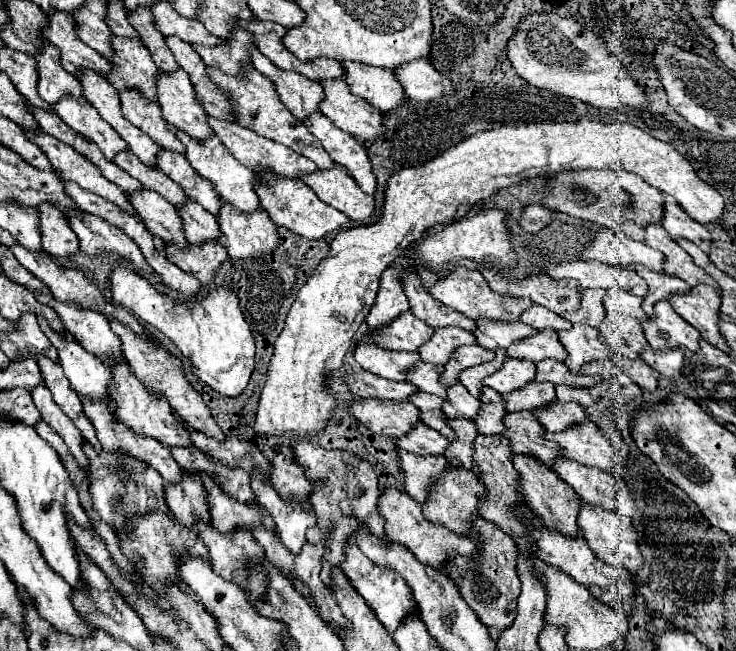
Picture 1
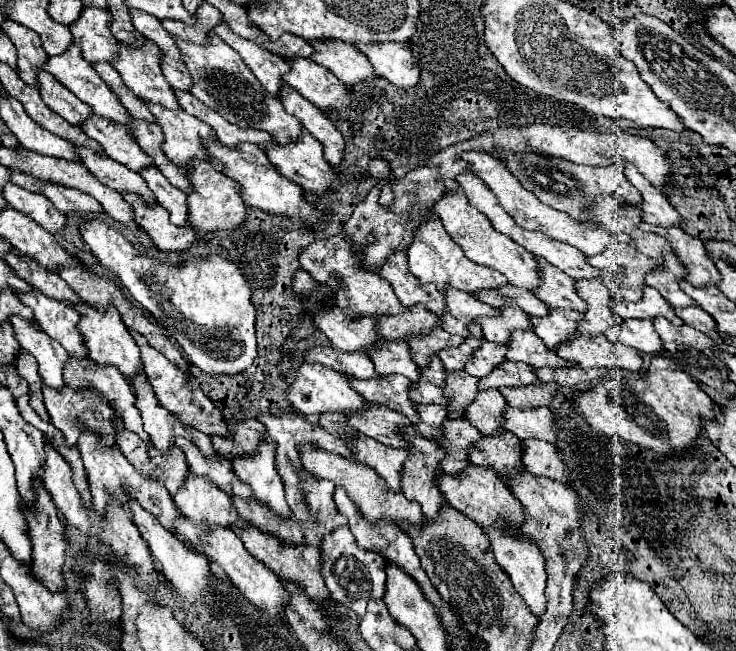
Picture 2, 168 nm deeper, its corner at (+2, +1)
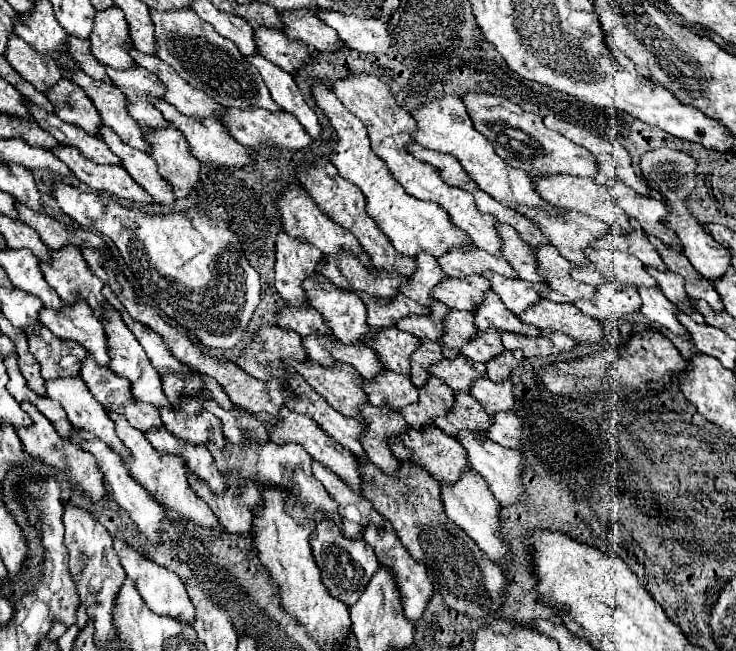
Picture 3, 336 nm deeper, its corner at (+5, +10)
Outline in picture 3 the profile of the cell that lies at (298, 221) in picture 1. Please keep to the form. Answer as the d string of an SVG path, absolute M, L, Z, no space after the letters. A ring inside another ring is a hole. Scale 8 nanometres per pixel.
M154 100L154 106L164 114L164 118L170 124L174 124L184 134L184 138L192 146L194 156L200 162L208 162L216 166L230 166L230 168L246 168L254 164L252 148L244 148L236 138L232 138L232 134L222 124L214 124L214 120L194 120L192 116L182 116L182 112L178 112L172 104L166 104L166 100Z

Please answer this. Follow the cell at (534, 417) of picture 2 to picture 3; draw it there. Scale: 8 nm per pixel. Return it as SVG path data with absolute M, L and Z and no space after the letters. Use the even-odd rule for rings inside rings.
M482 378L482 380L474 380L470 392L490 416L496 416L498 412L512 412L516 408L512 382L494 384L490 378Z

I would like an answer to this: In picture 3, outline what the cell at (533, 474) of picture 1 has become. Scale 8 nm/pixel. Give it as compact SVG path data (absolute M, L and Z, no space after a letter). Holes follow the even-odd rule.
M468 392L456 394L454 402L454 412L442 418L434 418L434 424L448 436L458 436L462 430L472 430L488 440L488 428L492 416L482 410L482 404L474 400Z

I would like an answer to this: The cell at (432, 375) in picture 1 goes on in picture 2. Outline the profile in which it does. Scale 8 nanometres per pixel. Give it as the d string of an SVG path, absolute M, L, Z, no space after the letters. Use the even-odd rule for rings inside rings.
M381 339L381 349L373 349L373 353L369 353L369 359L381 375L401 373L409 381L419 381L419 371L415 361L411 359L409 347L399 341Z

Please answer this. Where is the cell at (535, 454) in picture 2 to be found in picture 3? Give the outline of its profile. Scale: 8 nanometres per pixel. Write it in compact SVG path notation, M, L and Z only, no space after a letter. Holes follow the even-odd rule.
M502 412L498 416L492 418L492 426L490 426L490 440L512 448L512 450L520 450L522 452L522 422L516 414L510 412Z

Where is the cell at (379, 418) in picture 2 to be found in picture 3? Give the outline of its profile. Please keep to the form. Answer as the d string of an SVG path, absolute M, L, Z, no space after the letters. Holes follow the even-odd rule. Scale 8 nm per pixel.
M288 360L288 364L294 366L296 372L302 374L306 382L316 392L320 392L334 410L366 424L358 406L366 404L368 396L362 388L364 380L354 368L346 368L346 364L338 364L338 368L322 368L314 362L298 364L294 360Z

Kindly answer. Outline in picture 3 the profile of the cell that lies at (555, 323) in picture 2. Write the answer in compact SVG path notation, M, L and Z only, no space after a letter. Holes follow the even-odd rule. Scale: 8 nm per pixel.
M486 272L486 278L492 284L492 290L502 298L504 306L512 310L516 316L526 312L530 306L540 302L540 292L550 292L546 284L530 284L526 280L506 280L504 276L494 276L494 272Z

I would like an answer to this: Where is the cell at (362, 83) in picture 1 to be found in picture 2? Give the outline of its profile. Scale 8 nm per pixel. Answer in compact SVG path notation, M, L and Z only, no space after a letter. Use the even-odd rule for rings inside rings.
M311 41L315 53L313 61L327 67L347 87L375 77L369 59L361 55L353 45L343 41Z

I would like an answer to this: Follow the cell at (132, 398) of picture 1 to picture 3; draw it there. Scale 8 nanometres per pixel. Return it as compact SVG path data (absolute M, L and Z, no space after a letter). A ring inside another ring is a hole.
M68 248L66 252L54 256L54 264L50 264L50 268L44 268L42 274L66 304L72 306L80 296L102 320L106 300L100 290L104 288L104 282L90 272L78 248Z

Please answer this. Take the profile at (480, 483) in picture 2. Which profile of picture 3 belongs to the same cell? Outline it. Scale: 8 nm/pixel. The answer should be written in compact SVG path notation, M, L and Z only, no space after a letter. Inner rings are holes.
M428 426L422 432L410 428L406 434L392 440L392 450L394 450L396 458L412 462L414 466L420 466L422 470L428 470L430 476L434 476L434 480L438 480L442 484L450 484L450 486L454 486L456 480L460 480L464 476L464 472L470 468L468 454L462 448L462 444L456 438L446 436L436 426Z

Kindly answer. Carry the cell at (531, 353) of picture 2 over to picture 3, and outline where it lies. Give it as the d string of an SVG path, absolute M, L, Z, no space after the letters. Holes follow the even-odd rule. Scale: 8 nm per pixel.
M488 292L486 300L482 302L482 308L474 314L474 322L478 324L478 330L488 332L494 330L498 334L510 332L510 334L522 334L522 336L538 336L540 332L536 328L530 328L528 324L520 322L518 316L514 316L498 298L496 292Z

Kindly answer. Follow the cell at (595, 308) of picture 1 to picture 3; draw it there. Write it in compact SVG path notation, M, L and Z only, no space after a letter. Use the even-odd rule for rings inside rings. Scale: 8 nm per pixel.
M498 224L498 230L502 232L502 254L510 262L510 266L518 272L522 280L528 282L546 282L538 272L538 258L534 254L534 248L524 242L518 232L508 224Z

